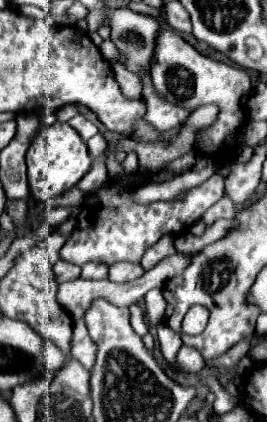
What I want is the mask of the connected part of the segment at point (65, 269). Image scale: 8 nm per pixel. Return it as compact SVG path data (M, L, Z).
M56 261L54 263L54 277L56 277L58 283L78 279L80 277L80 271L82 269L78 265L72 265L72 263L66 263L66 261Z

